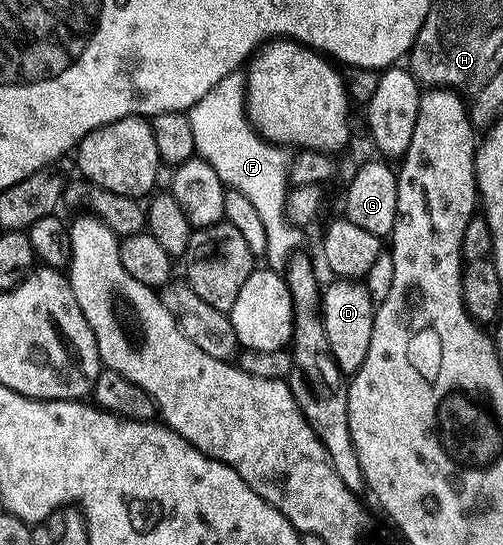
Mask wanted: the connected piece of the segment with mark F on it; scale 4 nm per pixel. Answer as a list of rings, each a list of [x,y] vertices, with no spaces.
[[[238,70],[227,74],[223,82],[215,82],[187,115],[195,137],[195,153],[212,166],[226,189],[243,194],[255,205],[263,230],[267,233],[267,250],[263,260],[274,272],[284,273],[293,255],[302,247],[302,229],[296,228],[287,218],[285,203],[290,190],[290,153],[282,145],[265,140],[253,129],[245,111],[246,73]]]

